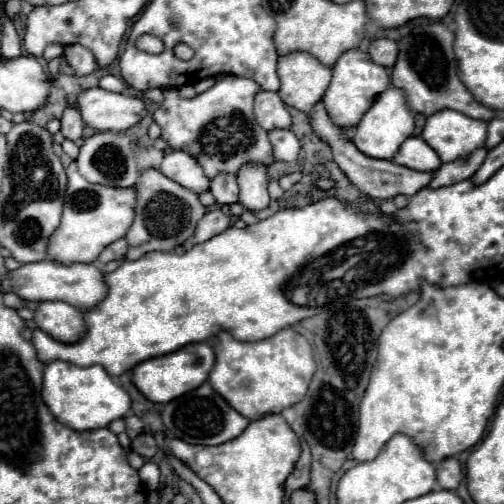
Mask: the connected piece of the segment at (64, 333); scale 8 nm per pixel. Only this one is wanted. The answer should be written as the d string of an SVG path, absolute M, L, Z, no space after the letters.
M40 302L34 312L34 322L60 342L76 342L86 332L82 312L66 302Z

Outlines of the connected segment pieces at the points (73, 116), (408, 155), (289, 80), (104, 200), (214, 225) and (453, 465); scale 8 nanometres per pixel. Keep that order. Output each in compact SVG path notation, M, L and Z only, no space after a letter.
M68 106L64 110L60 122L62 122L62 134L64 134L64 138L68 138L72 142L76 142L76 140L82 138L84 122L82 122L82 118L80 118L80 114L78 114L78 110L74 106Z
M410 136L404 140L404 144L394 156L394 162L400 166L408 166L412 170L432 170L432 172L442 164L438 154L418 136Z
M292 52L278 58L278 76L282 82L278 94L284 104L312 114L328 90L332 70L306 52Z
M74 162L66 168L66 174L68 188L64 196L62 222L56 228L56 234L48 238L48 260L64 262L64 266L70 266L72 262L92 264L108 244L126 234L134 218L136 192L134 188L110 188L102 184L90 184L78 174Z
M210 210L196 226L194 244L202 244L218 234L222 234L230 226L230 218L224 210Z
M448 458L448 460L440 462L436 466L436 478L438 478L440 488L456 490L458 484L460 484L460 478L462 478L462 470L460 470L458 460L456 458Z

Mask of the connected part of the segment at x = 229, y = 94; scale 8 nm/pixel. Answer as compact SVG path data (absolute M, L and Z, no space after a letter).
M228 76L190 100L178 98L178 92L170 88L164 90L164 102L152 116L162 128L160 138L170 146L170 150L184 150L186 154L192 154L210 180L216 178L216 174L236 176L240 166L252 162L264 162L264 166L272 166L276 162L272 158L268 132L256 122L254 116L254 96L258 92L260 86L254 80L240 76Z

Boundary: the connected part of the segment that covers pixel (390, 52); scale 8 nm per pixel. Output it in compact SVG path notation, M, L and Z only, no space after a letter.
M380 38L380 40L372 40L370 48L368 48L370 58L380 64L380 66L394 66L396 64L396 54L398 54L398 44L394 40L388 38Z

